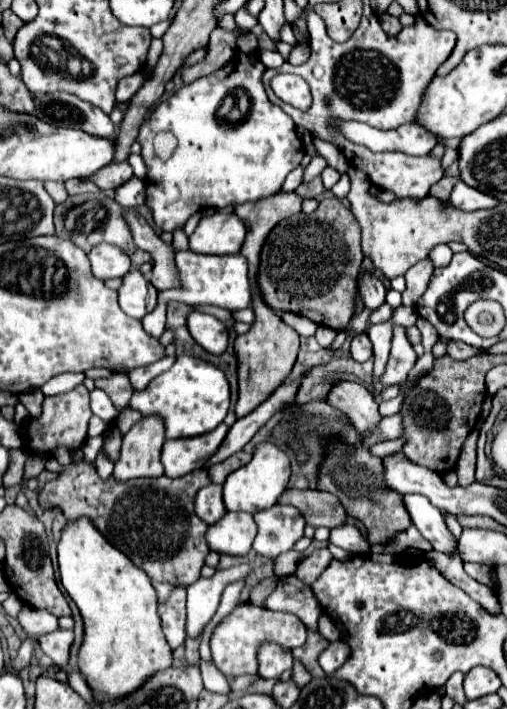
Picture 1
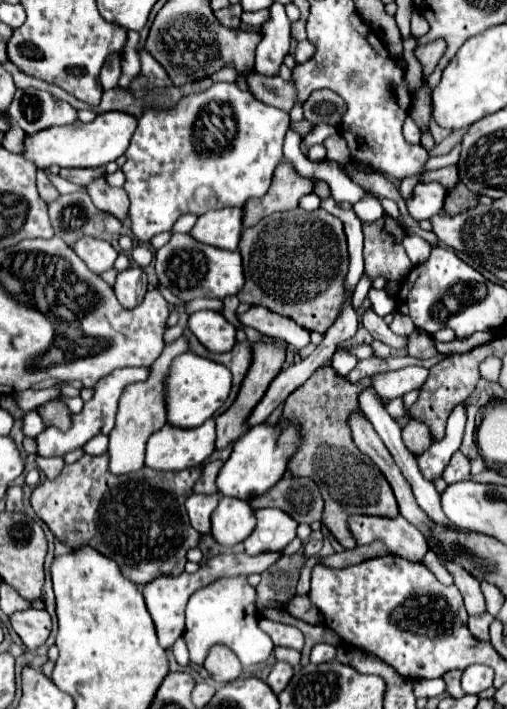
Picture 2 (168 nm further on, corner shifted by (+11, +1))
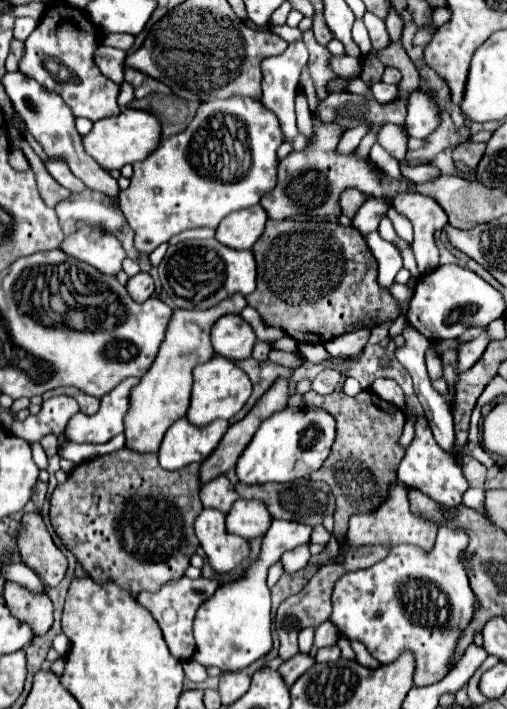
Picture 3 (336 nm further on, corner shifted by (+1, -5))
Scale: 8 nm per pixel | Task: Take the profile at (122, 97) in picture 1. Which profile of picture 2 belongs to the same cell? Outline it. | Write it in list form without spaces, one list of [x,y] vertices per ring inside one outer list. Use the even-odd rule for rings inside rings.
[[[109,56],[109,60],[105,62],[105,66],[101,68],[101,86],[103,90],[111,90],[117,86],[119,82],[119,76],[121,76],[121,58],[119,56]]]

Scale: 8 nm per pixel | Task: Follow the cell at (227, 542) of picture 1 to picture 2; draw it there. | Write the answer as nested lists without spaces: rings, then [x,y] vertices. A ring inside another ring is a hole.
[[[221,498],[211,516],[211,536],[221,546],[241,544],[255,526],[255,516],[245,500]]]

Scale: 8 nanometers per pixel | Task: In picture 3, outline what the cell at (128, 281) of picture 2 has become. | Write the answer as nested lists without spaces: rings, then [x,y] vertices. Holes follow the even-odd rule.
[[[139,272],[137,276],[129,278],[127,290],[129,290],[129,294],[135,302],[145,302],[155,292],[155,284],[153,284],[153,278],[147,272]]]

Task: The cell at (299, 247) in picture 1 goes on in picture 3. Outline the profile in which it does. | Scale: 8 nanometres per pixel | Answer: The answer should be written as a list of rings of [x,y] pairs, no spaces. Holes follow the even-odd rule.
[[[269,220],[267,226],[265,226],[263,236],[253,246],[253,254],[255,254],[255,260],[257,260],[257,290],[251,296],[247,296],[249,306],[253,306],[261,314],[261,318],[265,320],[263,322],[265,326],[275,326],[275,328],[285,330],[287,336],[291,336],[299,344],[325,344],[325,342],[329,342],[335,336],[341,336],[345,332],[353,332],[353,330],[359,330],[359,328],[369,328],[371,330],[371,328],[381,326],[385,322],[393,322],[401,312],[399,302],[391,296],[391,292],[387,288],[379,286],[379,282],[377,282],[377,260],[371,254],[365,238],[361,236],[361,232],[357,228],[345,228],[337,222],[293,222],[293,220],[275,222],[275,220]]]

